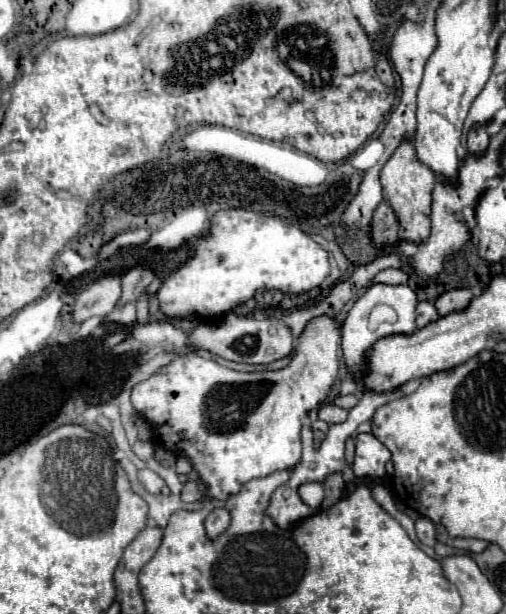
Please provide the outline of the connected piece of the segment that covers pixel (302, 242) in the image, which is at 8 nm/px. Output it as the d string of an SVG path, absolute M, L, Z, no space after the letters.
M246 209L218 211L212 217L210 235L202 237L194 257L164 279L156 295L168 317L192 313L202 319L216 319L238 303L254 297L258 289L306 293L318 287L328 273L330 265L326 251L298 227L282 223L280 217Z

